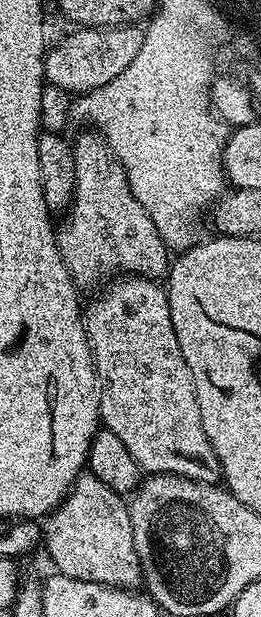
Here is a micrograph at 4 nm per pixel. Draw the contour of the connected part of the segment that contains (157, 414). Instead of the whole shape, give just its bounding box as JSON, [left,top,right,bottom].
[83,277,220,484]

